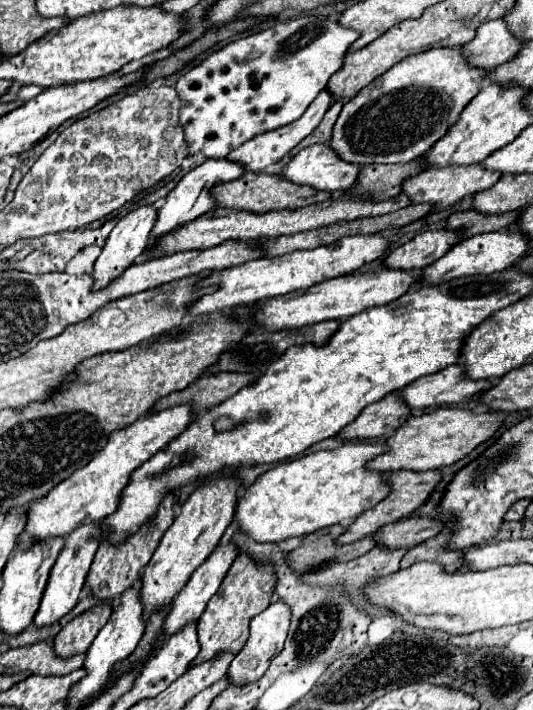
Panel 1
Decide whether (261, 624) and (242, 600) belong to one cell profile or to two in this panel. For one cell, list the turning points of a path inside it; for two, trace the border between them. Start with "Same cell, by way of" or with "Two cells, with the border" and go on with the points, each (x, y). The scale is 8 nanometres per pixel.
Two cells, with the border (244, 646), (250, 636), (250, 621), (257, 614), (261, 614), (263, 610), (266, 610), (269, 604), (272, 604), (274, 598)

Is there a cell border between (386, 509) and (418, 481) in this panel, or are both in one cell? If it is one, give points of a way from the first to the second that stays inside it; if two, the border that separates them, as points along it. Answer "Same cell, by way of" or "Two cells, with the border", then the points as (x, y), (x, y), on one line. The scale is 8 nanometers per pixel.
Same cell, by way of (397, 496), (410, 485)

